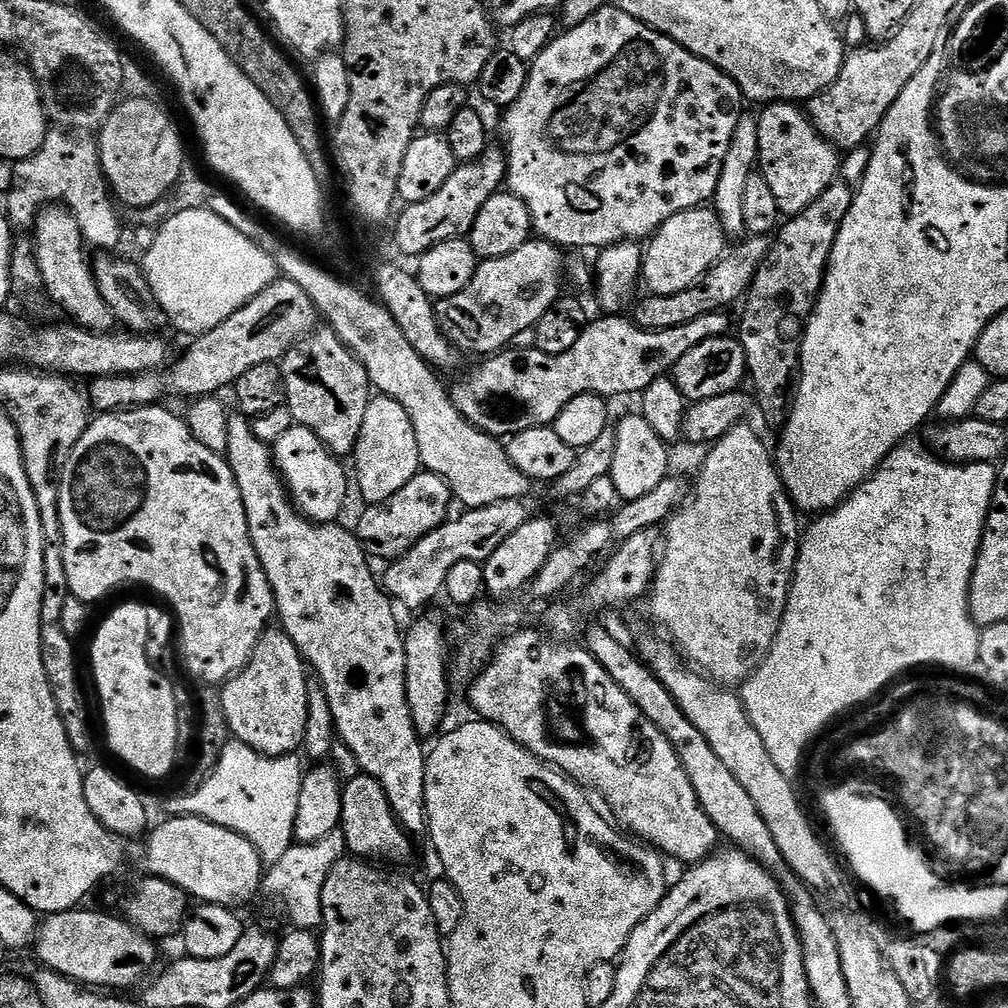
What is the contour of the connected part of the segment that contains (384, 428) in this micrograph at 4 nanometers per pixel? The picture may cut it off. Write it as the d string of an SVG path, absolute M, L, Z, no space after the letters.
M376 394L369 399L366 418L362 418L362 430L356 443L355 460L354 488L360 491L365 505L386 502L386 498L398 494L398 490L402 490L402 486L421 471L414 426L410 426L410 417L402 406L398 406L398 402L394 402L394 398Z

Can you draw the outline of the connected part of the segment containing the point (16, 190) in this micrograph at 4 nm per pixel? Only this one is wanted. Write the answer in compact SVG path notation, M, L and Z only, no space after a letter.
M68 130L49 131L34 155L15 161L12 187L8 189L6 199L6 215L17 229L31 229L36 213L45 206L63 206L72 211L89 249L112 250L120 240L122 216L120 212L116 213L117 205L108 179L104 177L95 139Z

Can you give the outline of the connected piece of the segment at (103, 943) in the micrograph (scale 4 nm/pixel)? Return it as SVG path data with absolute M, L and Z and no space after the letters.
M80 906L70 912L53 912L43 917L34 941L34 949L36 948L37 952L35 955L39 963L43 967L53 968L58 974L67 976L69 980L81 986L95 986L100 990L120 990L116 988L128 988L136 983L139 985L157 967L157 941L138 931L119 915L107 916L104 912L87 912L86 909L87 907Z

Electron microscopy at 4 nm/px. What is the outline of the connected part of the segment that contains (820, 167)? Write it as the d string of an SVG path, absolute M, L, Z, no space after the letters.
M772 102L765 108L758 116L758 170L770 185L781 217L791 218L806 210L826 186L837 180L842 156L820 137L803 107L792 102Z

